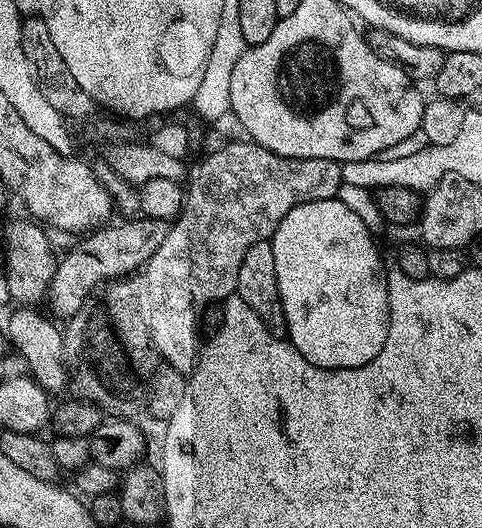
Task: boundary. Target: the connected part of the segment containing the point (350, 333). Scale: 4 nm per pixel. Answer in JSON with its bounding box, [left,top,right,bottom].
[270,197,388,370]

